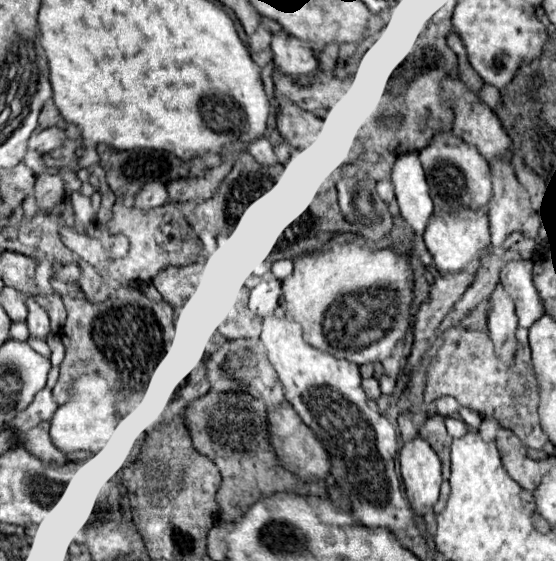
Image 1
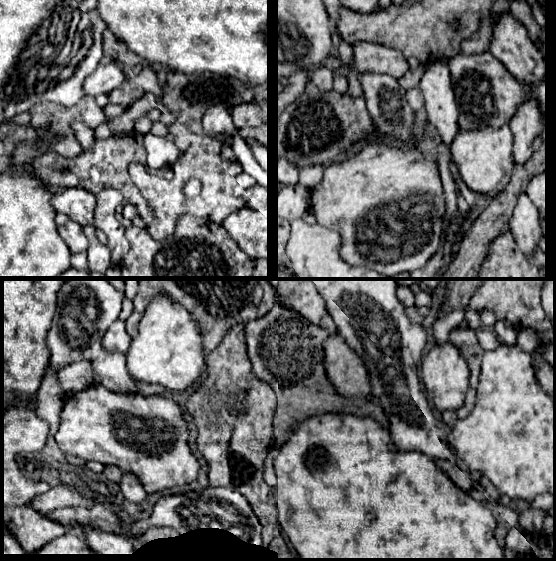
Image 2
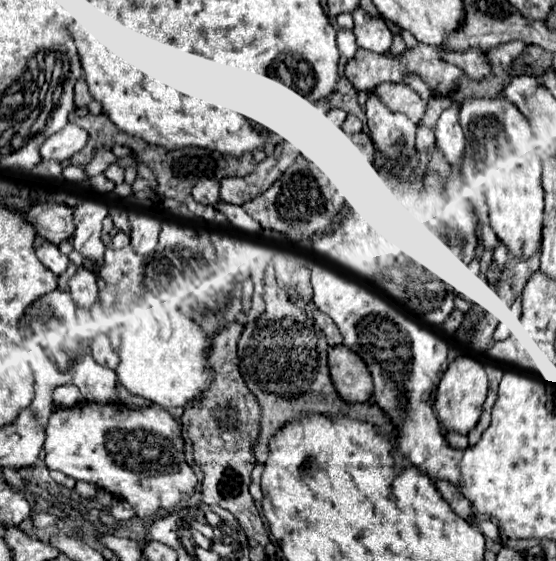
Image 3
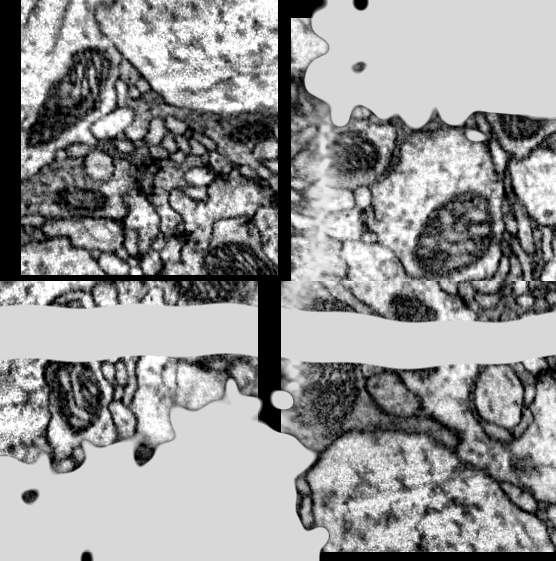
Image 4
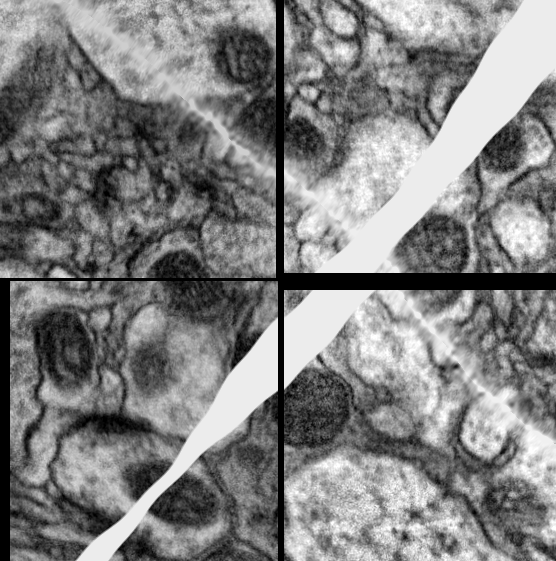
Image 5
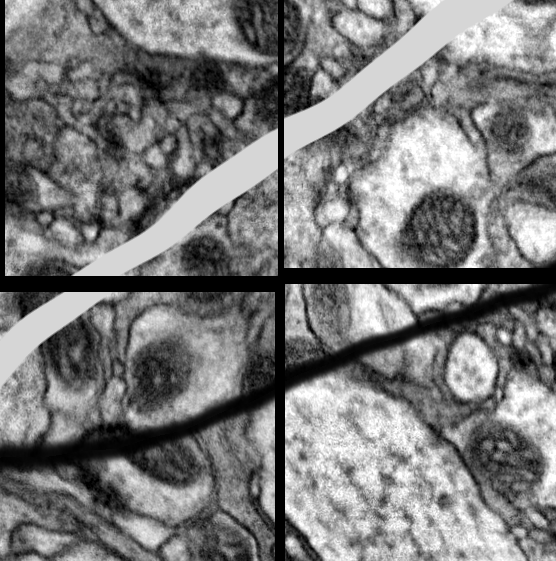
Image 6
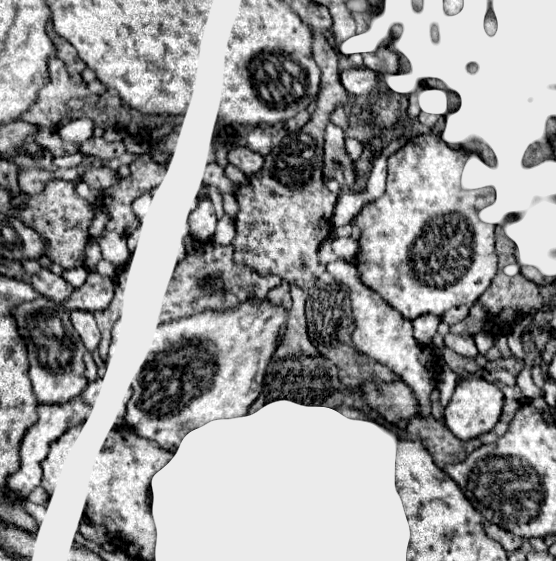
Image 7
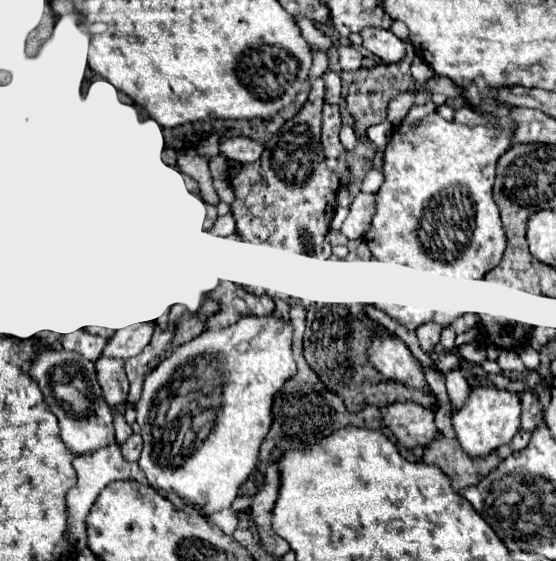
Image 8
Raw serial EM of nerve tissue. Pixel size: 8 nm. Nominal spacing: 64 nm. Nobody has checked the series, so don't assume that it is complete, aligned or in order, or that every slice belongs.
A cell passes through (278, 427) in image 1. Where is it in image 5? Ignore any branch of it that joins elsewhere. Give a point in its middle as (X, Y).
(387, 421)

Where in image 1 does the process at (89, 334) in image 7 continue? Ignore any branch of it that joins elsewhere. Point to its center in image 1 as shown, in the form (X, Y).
(39, 324)

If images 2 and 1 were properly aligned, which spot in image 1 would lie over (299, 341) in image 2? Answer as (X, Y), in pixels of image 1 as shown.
(250, 414)

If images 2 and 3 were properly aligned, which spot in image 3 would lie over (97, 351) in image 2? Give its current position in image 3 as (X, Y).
(84, 367)

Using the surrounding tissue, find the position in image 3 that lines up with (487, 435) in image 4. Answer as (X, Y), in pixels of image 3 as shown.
(442, 434)

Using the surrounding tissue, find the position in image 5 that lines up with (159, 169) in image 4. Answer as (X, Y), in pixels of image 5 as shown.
(112, 177)

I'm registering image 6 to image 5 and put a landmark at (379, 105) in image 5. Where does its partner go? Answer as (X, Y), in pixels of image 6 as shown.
(421, 110)

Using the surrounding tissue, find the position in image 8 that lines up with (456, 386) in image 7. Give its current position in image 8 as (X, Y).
(468, 398)

